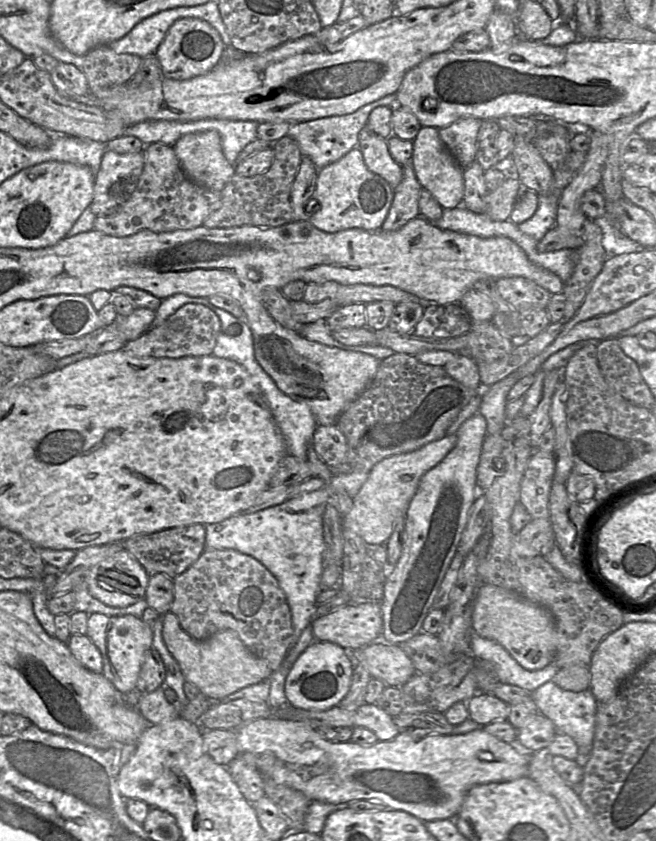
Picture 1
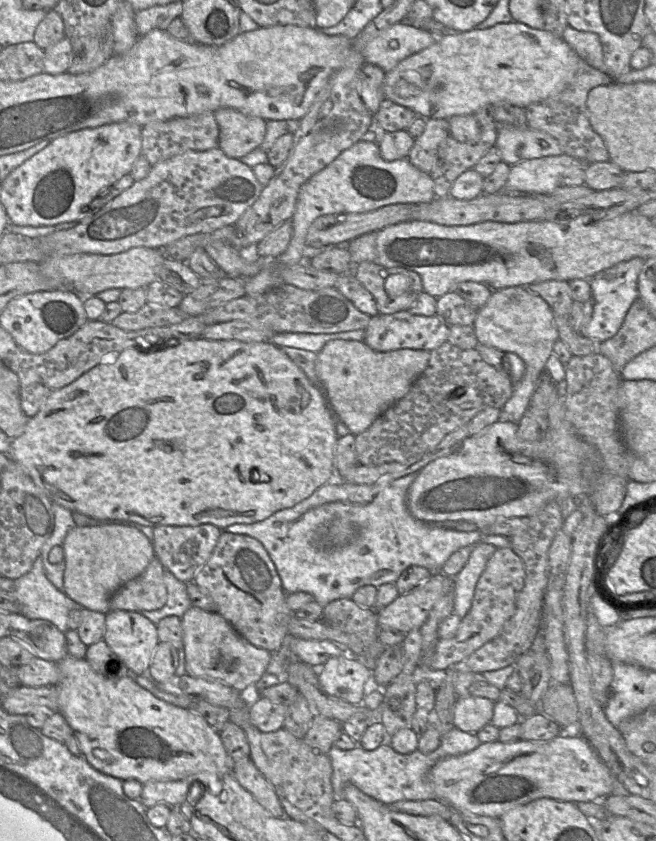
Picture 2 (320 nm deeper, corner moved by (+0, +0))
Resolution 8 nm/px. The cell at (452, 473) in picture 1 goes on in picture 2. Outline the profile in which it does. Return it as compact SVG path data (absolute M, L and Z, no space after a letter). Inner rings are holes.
M512 286L493 290L486 304L477 310L472 325L478 342L503 352L513 352L525 363L526 369L520 381L513 386L510 399L501 409L500 421L519 423L528 410L530 400L545 365L553 352L554 343L560 339L554 322L553 312L540 296L527 290L527 286Z

